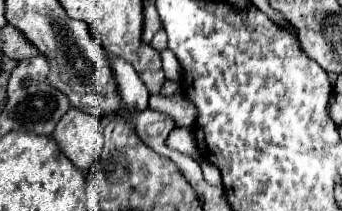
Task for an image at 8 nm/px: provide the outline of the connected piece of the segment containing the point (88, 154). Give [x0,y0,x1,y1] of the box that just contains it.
[52,109,102,171]

